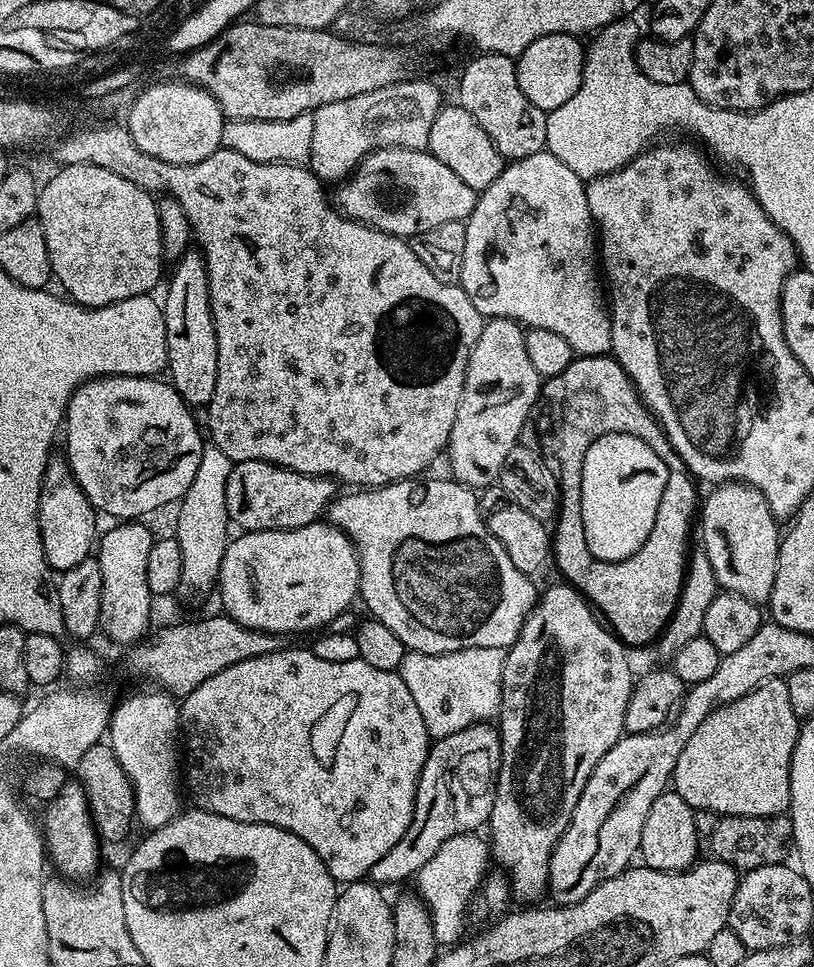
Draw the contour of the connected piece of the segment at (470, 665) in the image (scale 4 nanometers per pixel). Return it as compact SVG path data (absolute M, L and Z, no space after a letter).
M467 648L446 654L405 651L398 671L422 713L429 737L458 734L458 730L491 721L499 713L505 655L502 648Z

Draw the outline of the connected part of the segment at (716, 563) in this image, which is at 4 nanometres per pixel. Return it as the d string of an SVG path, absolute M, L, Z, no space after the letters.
M729 482L713 487L711 491L712 493L705 500L703 497L702 507L698 512L698 532L700 528L700 536L704 539L702 551L710 558L710 566L714 566L716 583L723 591L738 594L751 604L767 605L770 590L774 590L774 574L780 553L782 532L781 529L776 529L778 521L773 516L764 495L748 484Z

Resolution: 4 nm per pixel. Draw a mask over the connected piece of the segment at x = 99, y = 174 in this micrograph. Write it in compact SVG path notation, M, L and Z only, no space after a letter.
M65 164L48 181L43 181L40 190L40 200L36 211L42 230L46 234L46 250L50 254L50 266L55 283L65 288L67 295L75 303L86 308L104 308L107 304L122 302L131 296L147 296L152 287L165 275L166 261L162 250L162 226L158 222L158 209L153 193L134 186L134 182L126 182L126 178L118 178L118 174L110 174L110 170L102 170L102 166L86 166L85 164Z

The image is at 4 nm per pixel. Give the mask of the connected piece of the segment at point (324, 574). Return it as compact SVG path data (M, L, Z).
M317 522L307 524L294 530L266 530L265 532L244 532L240 537L229 539L228 549L220 563L220 574L218 577L218 589L220 588L220 600L224 603L223 611L232 620L236 620L242 626L260 630L262 632L273 632L276 636L285 638L291 637L291 632L312 632L323 629L331 625L334 618L338 618L342 613L349 611L353 606L352 599L357 599L360 590L360 559L356 557L356 547L352 545L352 540L340 528L327 522Z

